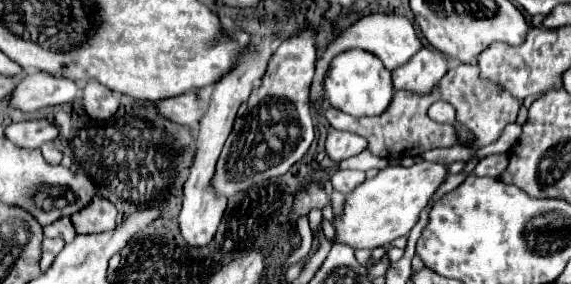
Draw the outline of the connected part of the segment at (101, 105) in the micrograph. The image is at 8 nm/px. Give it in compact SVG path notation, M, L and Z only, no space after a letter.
M88 81L82 91L82 105L90 119L96 121L108 121L116 115L120 97L114 91L108 91L108 87Z

